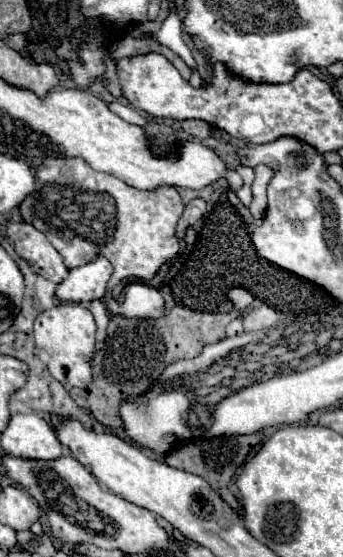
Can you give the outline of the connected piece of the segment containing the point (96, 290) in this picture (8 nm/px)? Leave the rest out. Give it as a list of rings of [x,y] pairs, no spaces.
[[[107,258],[73,268],[69,278],[57,286],[57,298],[61,302],[91,302],[95,298],[103,298],[111,274],[113,266]]]

